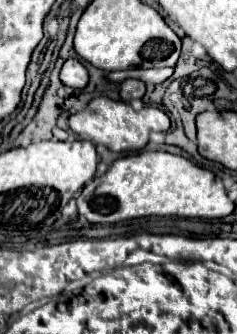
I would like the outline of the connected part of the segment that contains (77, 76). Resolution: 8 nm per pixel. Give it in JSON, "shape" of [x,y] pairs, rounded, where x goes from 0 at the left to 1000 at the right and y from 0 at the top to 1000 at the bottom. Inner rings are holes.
{"shape":[[[295,174],[270,186],[270,198],[253,210],[253,240],[262,240],[262,251],[278,251],[295,263],[346,269],[371,251],[371,210],[321,174]]]}

